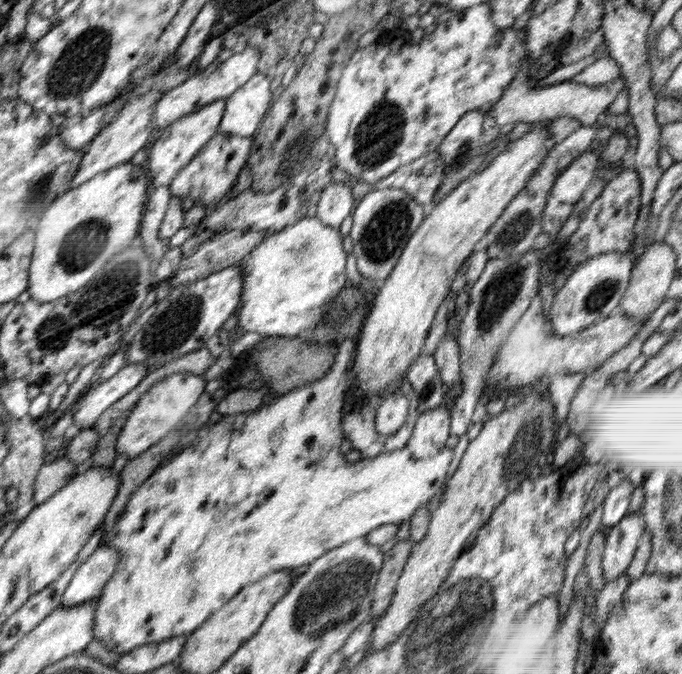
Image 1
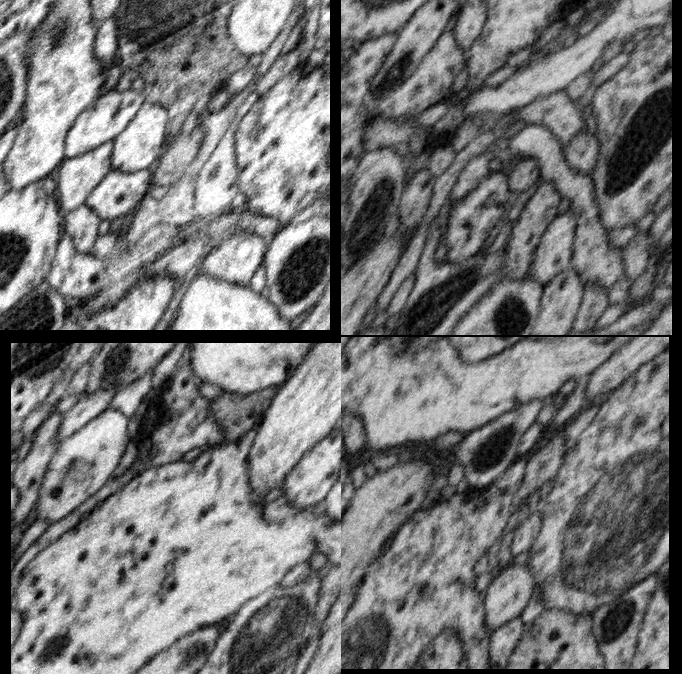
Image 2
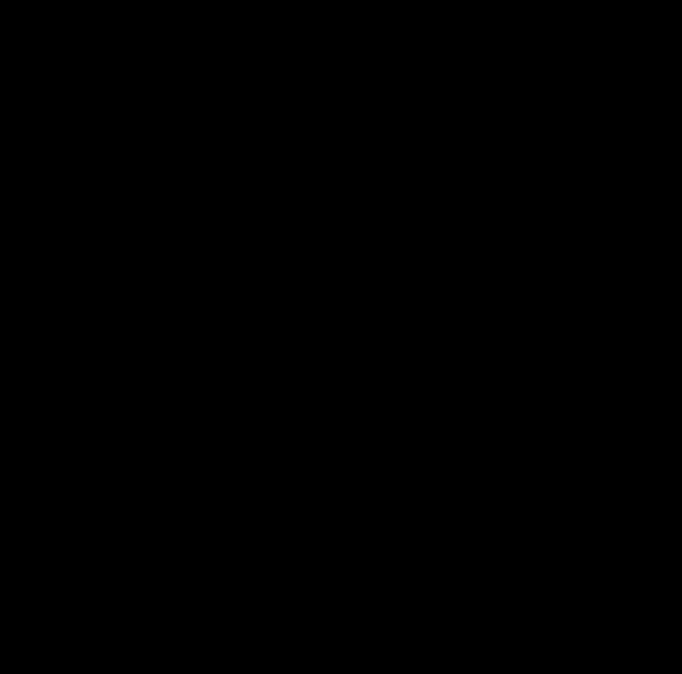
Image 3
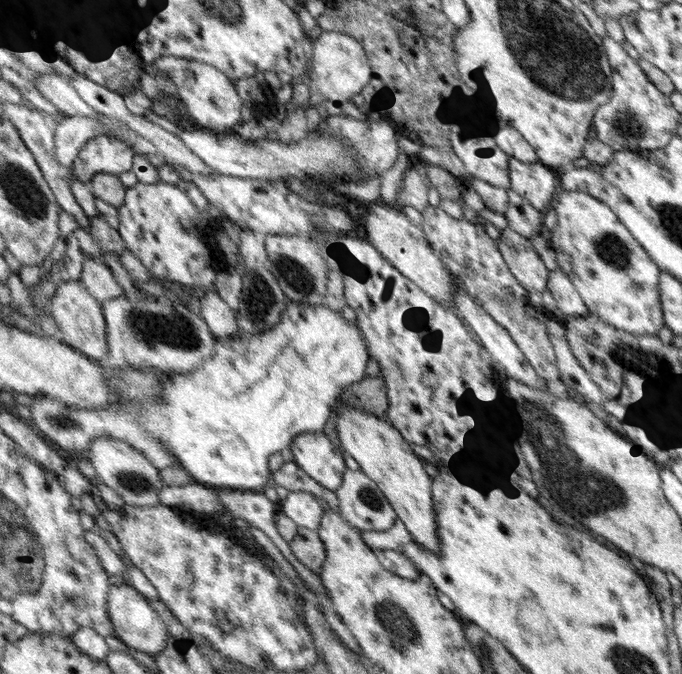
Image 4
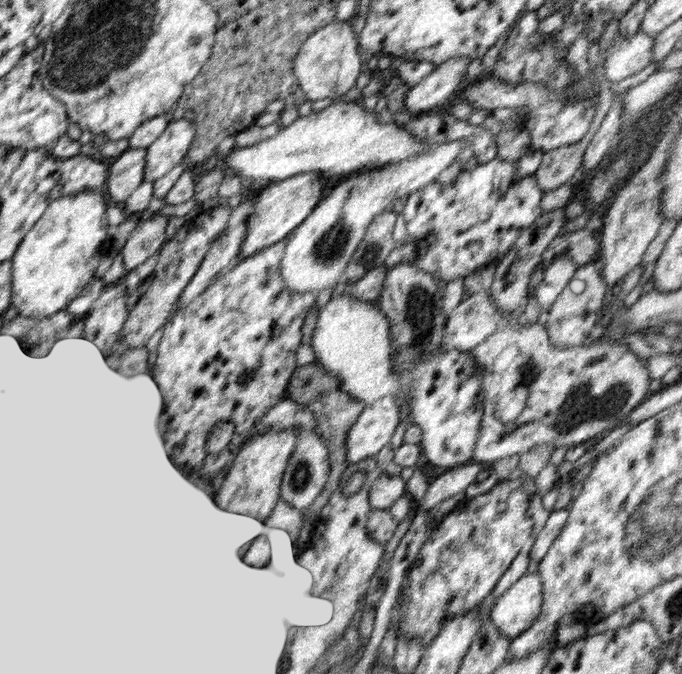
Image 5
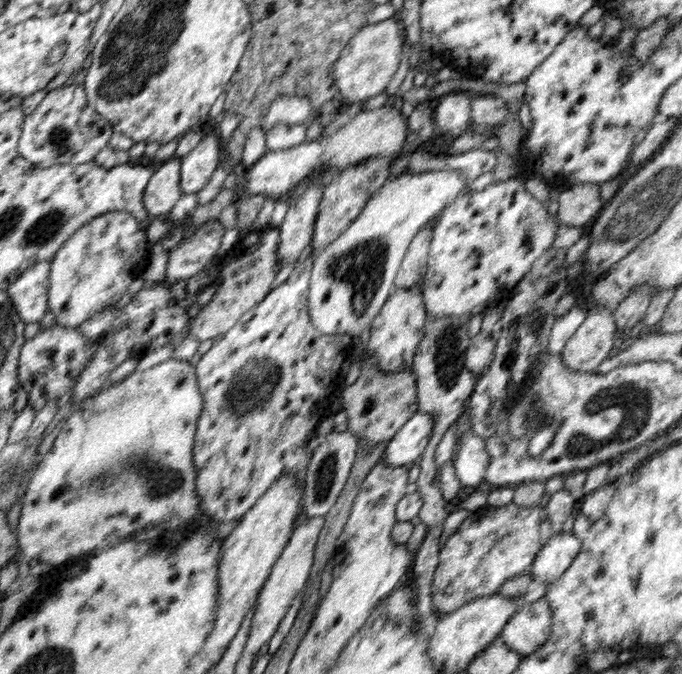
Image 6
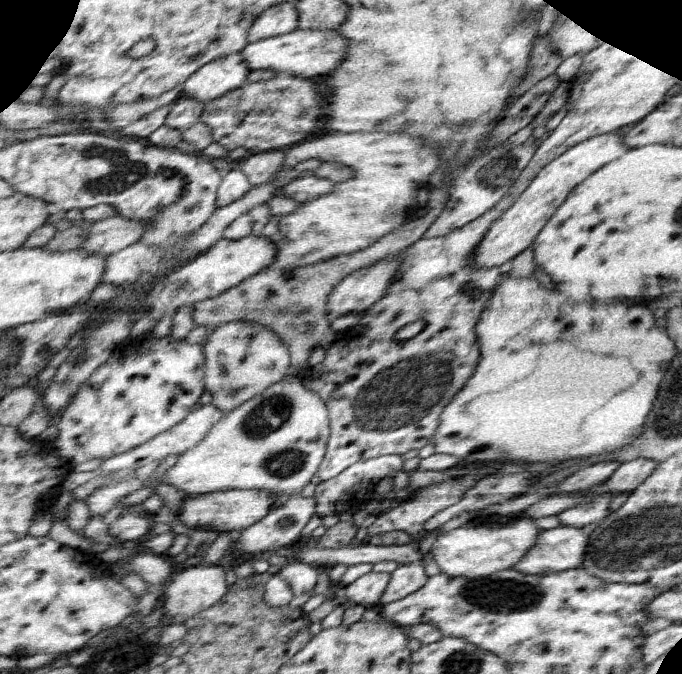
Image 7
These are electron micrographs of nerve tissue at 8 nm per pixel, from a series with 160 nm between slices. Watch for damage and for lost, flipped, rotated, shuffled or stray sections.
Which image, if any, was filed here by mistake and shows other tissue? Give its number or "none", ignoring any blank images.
none

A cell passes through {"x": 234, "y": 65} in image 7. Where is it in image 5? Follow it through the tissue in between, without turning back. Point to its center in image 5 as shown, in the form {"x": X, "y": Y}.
{"x": 554, "y": 527}

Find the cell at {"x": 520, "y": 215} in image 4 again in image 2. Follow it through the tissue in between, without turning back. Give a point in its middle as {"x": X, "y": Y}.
{"x": 82, "y": 225}

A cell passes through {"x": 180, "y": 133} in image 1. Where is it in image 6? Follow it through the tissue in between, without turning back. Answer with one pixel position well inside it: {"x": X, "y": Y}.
{"x": 164, "y": 188}

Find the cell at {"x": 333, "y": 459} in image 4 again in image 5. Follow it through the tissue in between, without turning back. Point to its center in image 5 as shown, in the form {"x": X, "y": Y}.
{"x": 374, "y": 430}

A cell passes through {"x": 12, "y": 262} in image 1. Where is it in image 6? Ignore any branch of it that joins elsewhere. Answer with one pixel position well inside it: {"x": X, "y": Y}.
{"x": 30, "y": 295}

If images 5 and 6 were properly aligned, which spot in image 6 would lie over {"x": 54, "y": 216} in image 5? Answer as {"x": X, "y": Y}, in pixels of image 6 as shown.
{"x": 85, "y": 223}

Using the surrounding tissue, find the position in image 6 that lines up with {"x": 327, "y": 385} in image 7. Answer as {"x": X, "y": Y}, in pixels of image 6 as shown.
{"x": 323, "y": 362}

